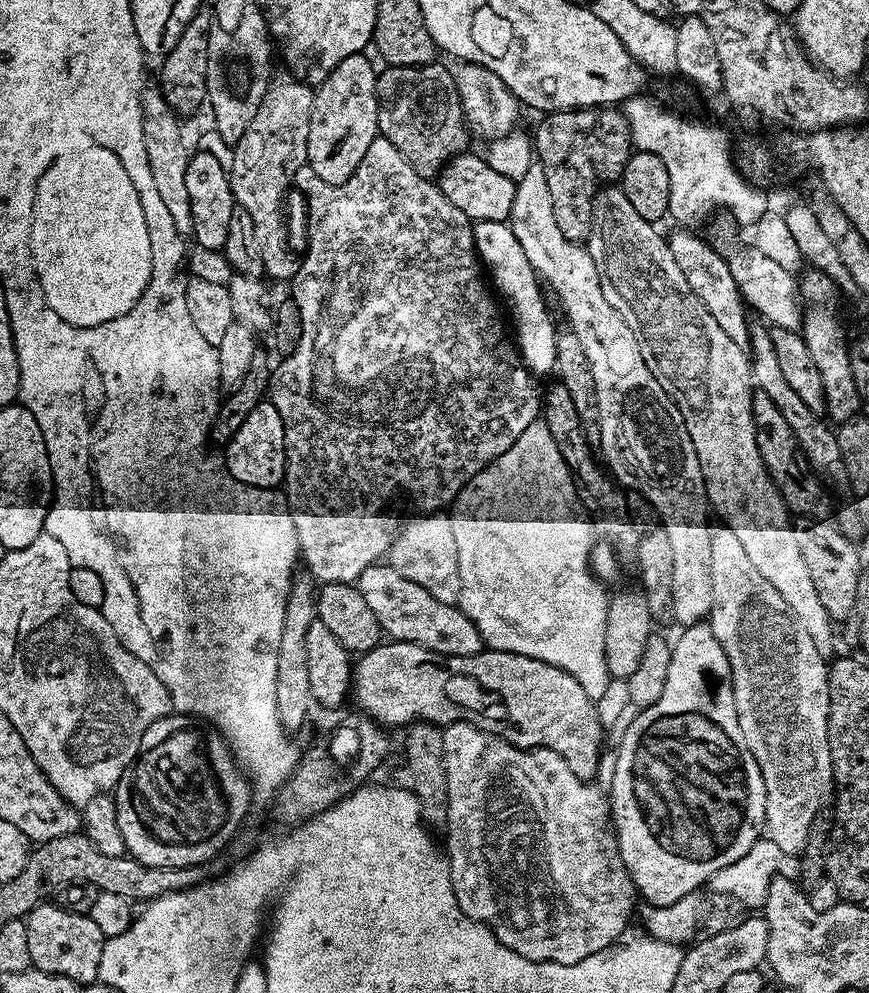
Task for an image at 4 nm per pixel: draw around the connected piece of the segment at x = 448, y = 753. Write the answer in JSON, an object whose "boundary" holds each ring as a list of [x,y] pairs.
{"boundary":[[[467,719],[451,721],[444,728],[444,761],[446,762],[446,786],[448,787],[448,848],[446,855],[452,866],[452,879],[456,881],[456,895],[465,901],[472,900],[475,915],[491,926],[496,937],[508,948],[513,948],[528,960],[554,960],[559,964],[573,964],[582,958],[598,954],[610,946],[629,927],[628,919],[633,919],[638,904],[638,893],[622,862],[618,850],[616,833],[610,827],[610,808],[606,796],[596,788],[588,788],[585,783],[566,766],[558,754],[544,750],[525,750],[508,744],[498,736],[491,736],[483,728]]]}

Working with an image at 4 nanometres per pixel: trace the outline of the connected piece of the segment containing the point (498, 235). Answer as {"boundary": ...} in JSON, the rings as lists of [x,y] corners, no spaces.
{"boundary":[[[481,220],[475,225],[476,246],[478,255],[485,265],[490,269],[491,279],[496,279],[495,287],[500,287],[499,295],[512,307],[510,320],[516,323],[514,338],[518,343],[519,351],[522,353],[524,365],[528,371],[537,377],[551,373],[556,366],[556,342],[557,332],[546,316],[546,310],[538,296],[538,286],[534,282],[536,272],[530,259],[529,249],[520,247],[520,239],[516,237],[515,231],[503,220]]]}

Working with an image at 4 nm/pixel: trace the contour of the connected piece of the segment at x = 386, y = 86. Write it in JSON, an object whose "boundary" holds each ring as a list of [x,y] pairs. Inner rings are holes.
{"boundary":[[[440,62],[422,67],[389,65],[376,77],[379,135],[397,146],[420,177],[435,179],[440,169],[468,147],[470,132],[451,69]]]}

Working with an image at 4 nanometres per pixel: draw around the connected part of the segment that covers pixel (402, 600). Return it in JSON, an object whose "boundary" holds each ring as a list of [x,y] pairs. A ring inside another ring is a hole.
{"boundary":[[[377,562],[362,570],[358,587],[366,606],[374,610],[374,618],[380,624],[381,633],[393,641],[404,640],[407,644],[417,644],[444,656],[473,656],[485,651],[486,645],[478,626],[470,622],[461,608],[454,604],[443,604],[438,598],[430,598],[422,586],[410,582],[389,568],[387,563]]]}

